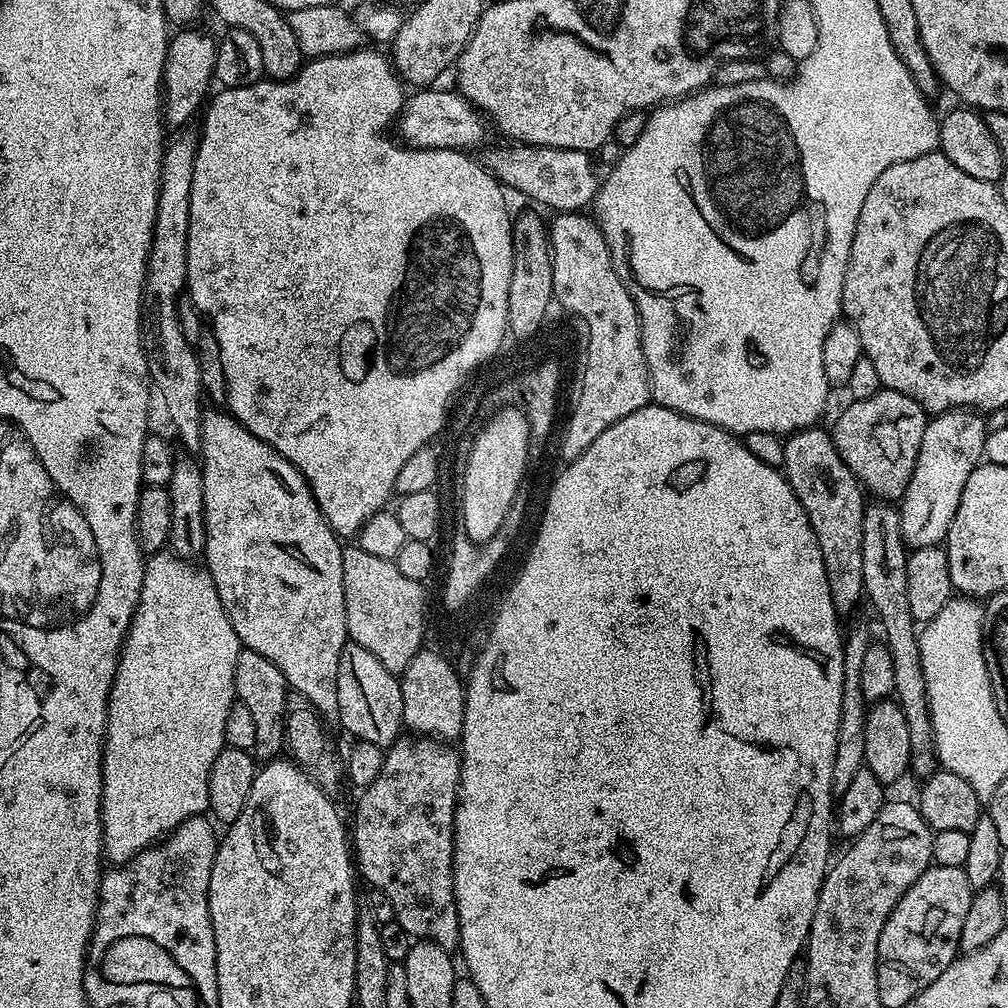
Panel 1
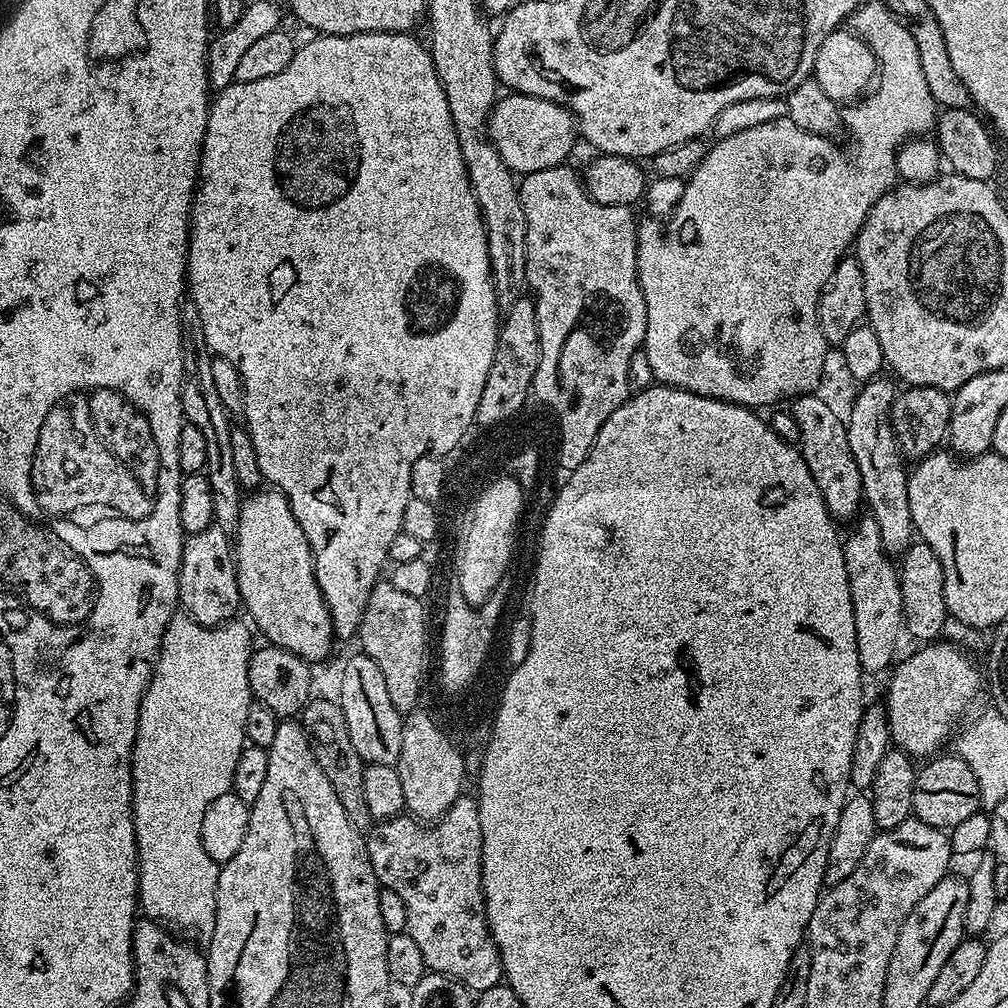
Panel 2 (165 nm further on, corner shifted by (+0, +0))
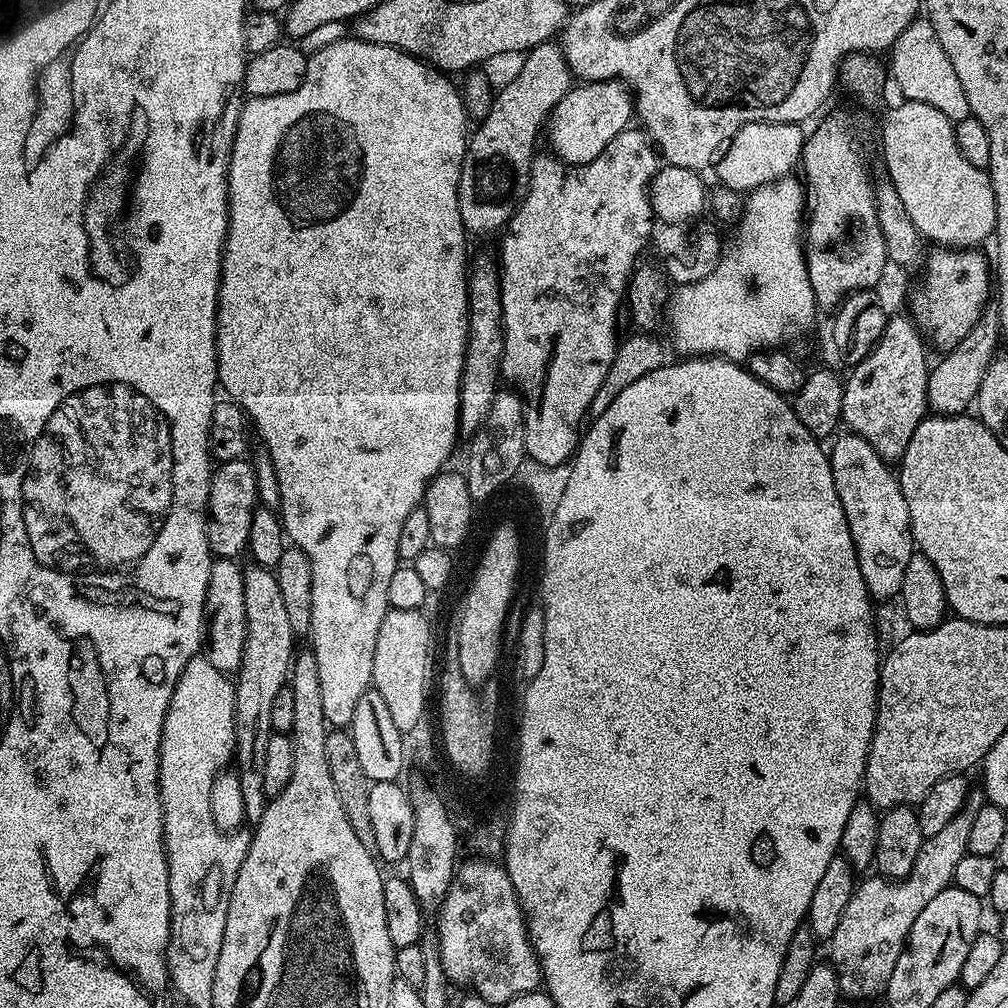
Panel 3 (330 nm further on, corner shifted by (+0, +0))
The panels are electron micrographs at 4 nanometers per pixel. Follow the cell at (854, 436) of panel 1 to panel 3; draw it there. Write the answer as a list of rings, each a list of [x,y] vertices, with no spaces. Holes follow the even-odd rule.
[[[994,304],[985,305],[970,333],[962,338],[958,346],[949,349],[937,365],[935,363],[931,367],[927,380],[927,402],[935,415],[957,416],[971,409],[981,388],[982,378],[997,355],[996,346],[1001,334],[1000,312]]]

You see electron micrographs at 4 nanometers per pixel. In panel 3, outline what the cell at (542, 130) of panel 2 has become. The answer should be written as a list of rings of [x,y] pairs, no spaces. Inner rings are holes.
[[[593,80],[579,86],[565,94],[546,123],[548,128],[552,127],[551,151],[568,164],[594,162],[594,158],[598,158],[598,154],[602,154],[634,120],[634,93],[624,81]]]

